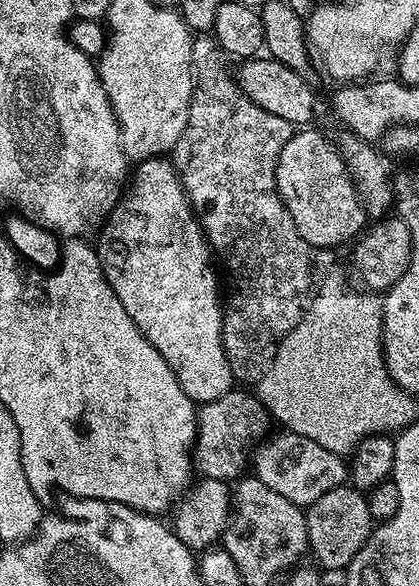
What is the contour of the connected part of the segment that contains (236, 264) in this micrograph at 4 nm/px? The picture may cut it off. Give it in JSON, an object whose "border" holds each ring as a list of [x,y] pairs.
{"border":[[[199,34],[194,37],[191,45],[191,59],[195,70],[195,89],[191,95],[189,122],[185,126],[185,134],[181,134],[175,147],[173,163],[175,171],[179,174],[179,181],[183,183],[183,189],[187,192],[187,201],[191,203],[195,217],[198,218],[199,225],[202,226],[203,232],[207,236],[212,253],[217,257],[221,268],[221,263],[223,263],[223,268],[227,271],[228,278],[231,279],[231,289],[228,292],[226,289],[225,303],[223,304],[223,349],[231,367],[231,375],[238,383],[239,380],[243,383],[240,385],[255,386],[269,370],[273,358],[277,358],[277,350],[281,346],[281,342],[303,321],[309,306],[313,306],[313,298],[317,298],[319,287],[323,285],[323,279],[326,278],[328,272],[332,271],[332,253],[325,248],[309,246],[309,242],[305,242],[305,238],[301,238],[301,234],[297,234],[297,226],[293,226],[293,218],[289,218],[289,210],[285,210],[285,202],[281,202],[281,194],[277,190],[277,178],[275,177],[277,158],[281,154],[285,142],[289,142],[293,126],[285,118],[277,118],[277,114],[269,114],[269,110],[263,110],[261,106],[257,106],[257,102],[253,102],[245,95],[239,88],[238,79],[232,73],[231,76],[227,73],[227,68],[223,65],[224,57],[221,55],[221,49],[210,35]]]}

